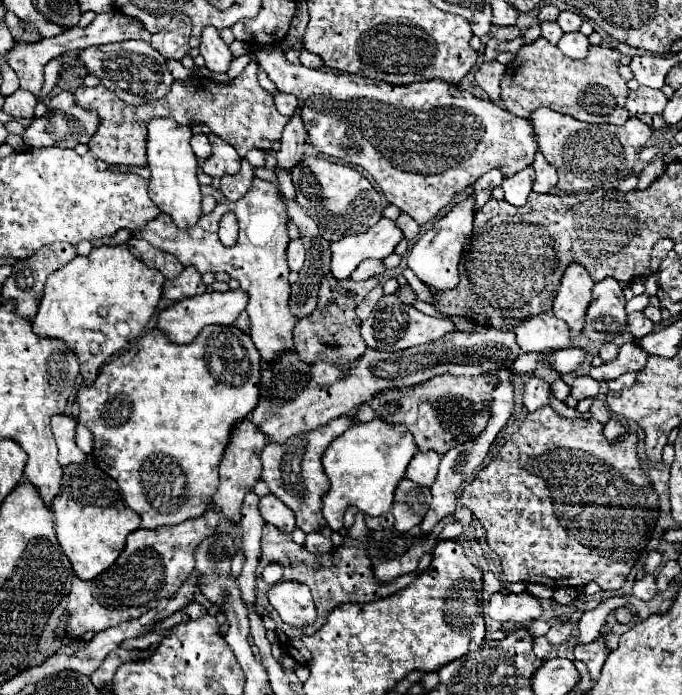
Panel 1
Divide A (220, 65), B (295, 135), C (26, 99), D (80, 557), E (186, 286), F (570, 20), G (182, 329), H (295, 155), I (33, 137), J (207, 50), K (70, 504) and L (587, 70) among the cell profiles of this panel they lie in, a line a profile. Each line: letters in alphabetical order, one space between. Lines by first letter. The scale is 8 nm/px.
A J
B H
C
D K
E
F
G
I
L

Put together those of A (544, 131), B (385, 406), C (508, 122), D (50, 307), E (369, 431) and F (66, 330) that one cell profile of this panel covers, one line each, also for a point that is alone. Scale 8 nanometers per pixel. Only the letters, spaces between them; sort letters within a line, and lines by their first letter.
A
B
C
D F
E

